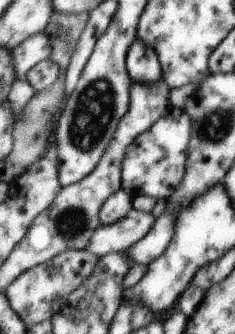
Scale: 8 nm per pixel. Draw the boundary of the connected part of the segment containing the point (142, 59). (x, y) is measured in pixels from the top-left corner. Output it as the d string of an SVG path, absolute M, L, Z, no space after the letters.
M137 39L127 52L126 68L132 83L150 85L162 79L162 67L156 54Z

